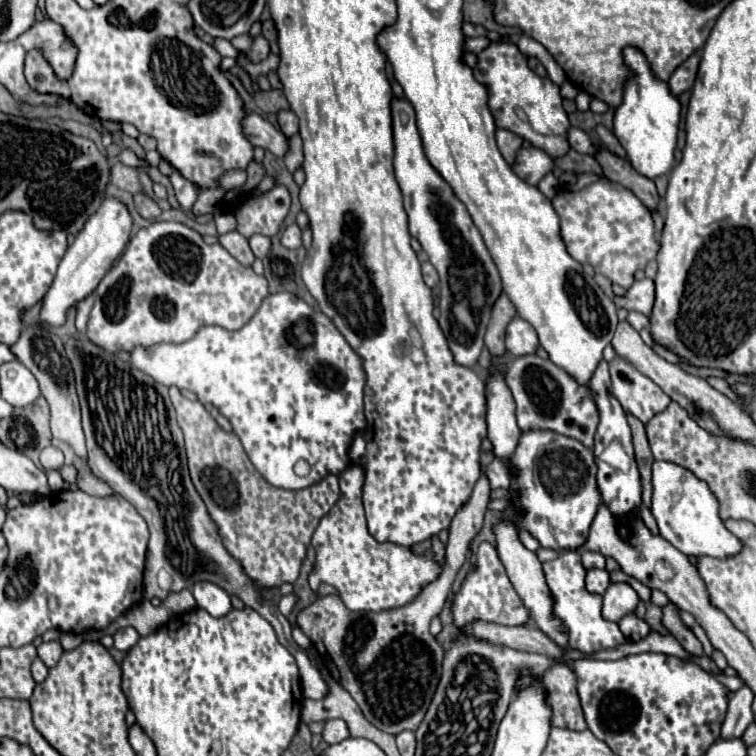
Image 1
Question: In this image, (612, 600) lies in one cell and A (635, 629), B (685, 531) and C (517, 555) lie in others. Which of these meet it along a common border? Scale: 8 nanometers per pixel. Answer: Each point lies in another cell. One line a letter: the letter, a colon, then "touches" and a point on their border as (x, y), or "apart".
A: touches (625, 615)
B: apart
C: apart

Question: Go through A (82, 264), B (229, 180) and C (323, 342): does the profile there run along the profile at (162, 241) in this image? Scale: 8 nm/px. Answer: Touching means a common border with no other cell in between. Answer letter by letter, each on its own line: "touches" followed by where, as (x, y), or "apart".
A: touches (109, 269)
B: apart
C: touches (202, 327)

